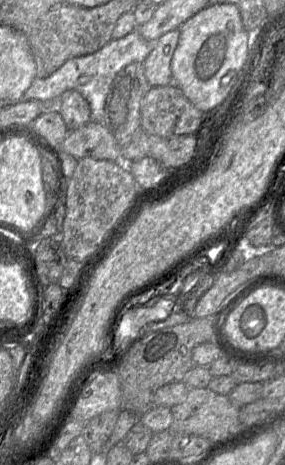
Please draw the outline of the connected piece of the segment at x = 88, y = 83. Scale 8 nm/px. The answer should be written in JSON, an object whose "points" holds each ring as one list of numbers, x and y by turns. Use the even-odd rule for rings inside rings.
{"points":[[134,30,120,39,112,39,92,54,68,59,46,78,35,77,21,100,36,100,44,105,44,110,57,110,60,96,67,90,76,90,90,105,90,121,103,125,103,109,106,97,116,74,132,62,144,62,153,47,154,42,144,39,138,30]]}

